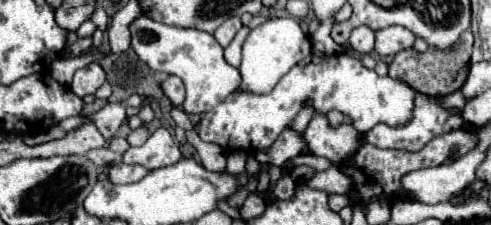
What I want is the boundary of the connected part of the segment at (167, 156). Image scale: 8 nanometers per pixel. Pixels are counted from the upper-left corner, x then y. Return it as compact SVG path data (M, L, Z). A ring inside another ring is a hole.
M159 127L141 147L129 147L123 153L123 163L145 165L147 169L159 169L165 165L173 165L181 159L179 145L173 141L171 133L165 127Z

